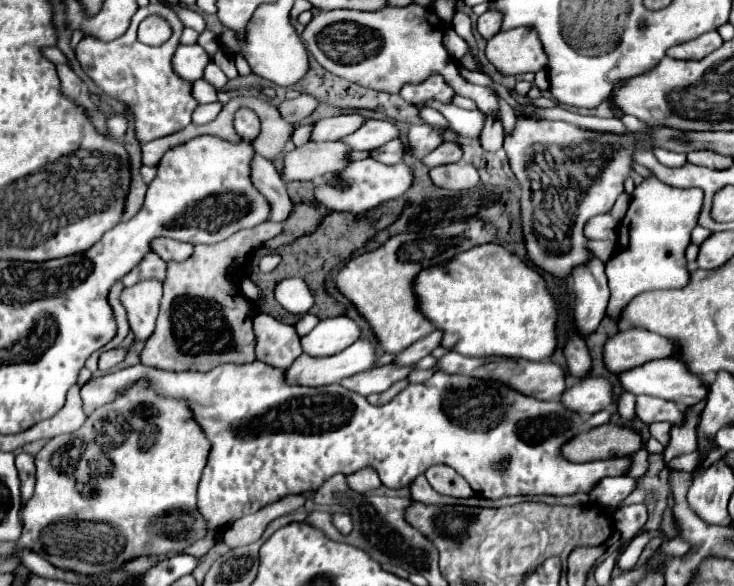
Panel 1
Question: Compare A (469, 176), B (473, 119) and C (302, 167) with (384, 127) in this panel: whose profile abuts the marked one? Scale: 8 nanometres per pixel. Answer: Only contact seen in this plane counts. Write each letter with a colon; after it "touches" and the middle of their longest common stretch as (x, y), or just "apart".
A: apart
B: apart
C: touches (346, 144)

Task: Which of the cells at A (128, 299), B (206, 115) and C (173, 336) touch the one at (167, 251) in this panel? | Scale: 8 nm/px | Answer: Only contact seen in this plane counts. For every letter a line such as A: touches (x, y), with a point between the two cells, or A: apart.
A: apart
B: apart
C: touches (184, 260)

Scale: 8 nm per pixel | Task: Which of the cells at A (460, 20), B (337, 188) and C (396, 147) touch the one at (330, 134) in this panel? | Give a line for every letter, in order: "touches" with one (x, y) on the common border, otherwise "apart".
A: apart
B: apart
C: apart

